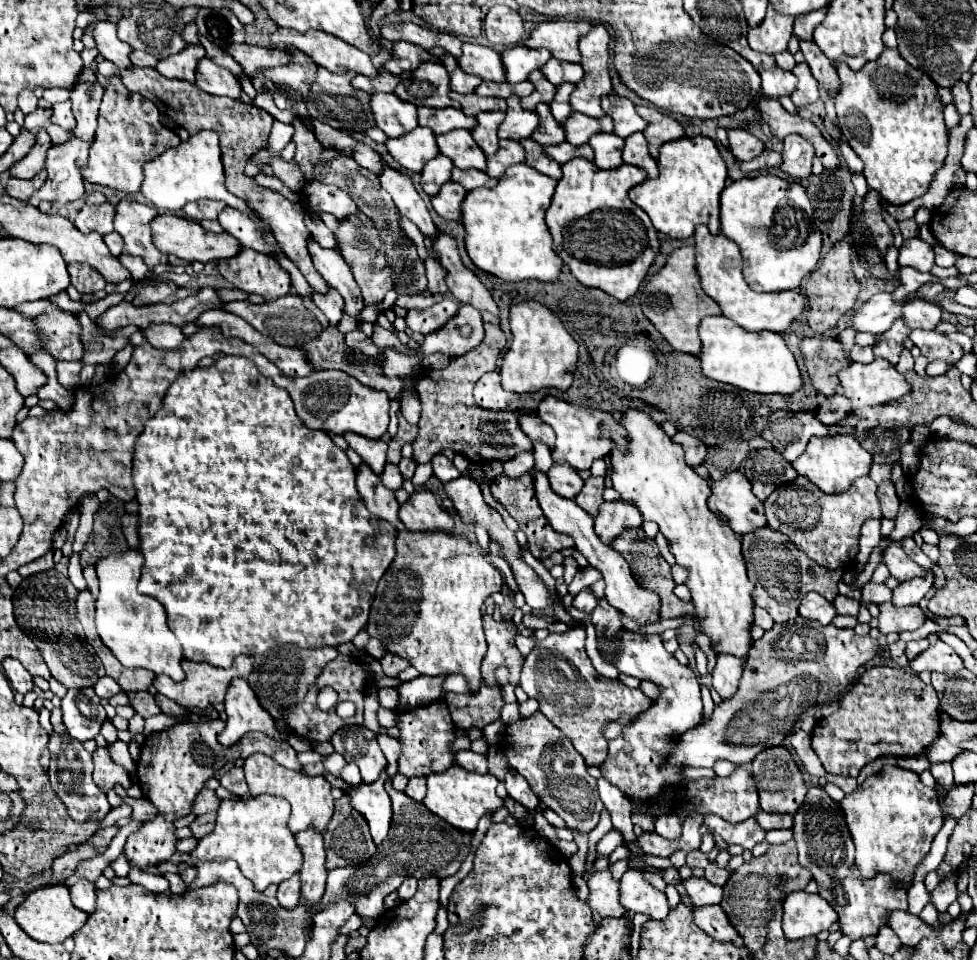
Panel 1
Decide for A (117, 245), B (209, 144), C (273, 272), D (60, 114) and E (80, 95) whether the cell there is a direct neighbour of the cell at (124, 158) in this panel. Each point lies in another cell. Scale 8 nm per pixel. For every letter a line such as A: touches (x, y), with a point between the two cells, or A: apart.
A: apart
B: touches (150, 160)
C: apart
D: apart
E: touches (98, 114)

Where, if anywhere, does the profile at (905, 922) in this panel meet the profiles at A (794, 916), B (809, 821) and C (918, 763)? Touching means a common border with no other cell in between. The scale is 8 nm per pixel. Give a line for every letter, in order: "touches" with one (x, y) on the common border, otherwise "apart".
A: apart
B: touches (894, 910)
C: apart

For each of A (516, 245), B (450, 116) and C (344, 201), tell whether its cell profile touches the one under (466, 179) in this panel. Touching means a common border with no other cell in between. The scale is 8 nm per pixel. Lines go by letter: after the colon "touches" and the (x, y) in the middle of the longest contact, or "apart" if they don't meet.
A: touches (485, 186)
B: apart
C: apart

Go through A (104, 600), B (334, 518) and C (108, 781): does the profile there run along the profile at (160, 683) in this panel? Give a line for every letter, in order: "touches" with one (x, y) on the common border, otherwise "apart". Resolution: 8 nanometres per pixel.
A: touches (171, 677)
B: touches (206, 663)
C: apart

